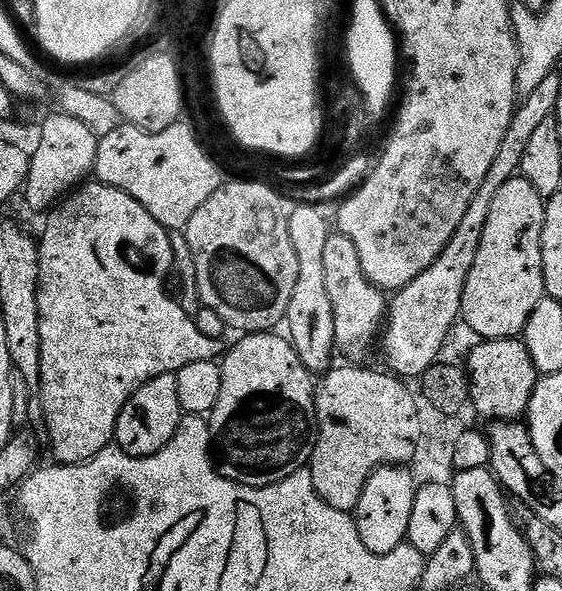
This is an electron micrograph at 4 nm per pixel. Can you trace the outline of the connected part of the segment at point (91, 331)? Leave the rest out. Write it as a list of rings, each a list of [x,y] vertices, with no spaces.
[[[101,183],[94,185],[83,184],[75,188],[61,203],[54,206],[46,218],[46,226],[42,229],[42,237],[37,242],[39,253],[39,285],[38,285],[38,303],[39,303],[39,325],[40,325],[40,399],[44,407],[44,419],[47,421],[48,435],[50,442],[48,449],[54,452],[53,460],[59,465],[79,465],[85,461],[91,461],[100,451],[111,448],[114,441],[114,432],[116,423],[120,419],[120,411],[152,379],[160,375],[169,373],[178,374],[188,363],[208,363],[209,361],[218,361],[223,356],[224,345],[222,341],[208,339],[196,327],[194,318],[189,317],[181,310],[179,302],[174,297],[170,298],[170,293],[166,290],[166,276],[171,276],[174,259],[172,253],[172,244],[169,239],[171,230],[165,229],[132,195],[124,195],[116,187],[108,187]]]

